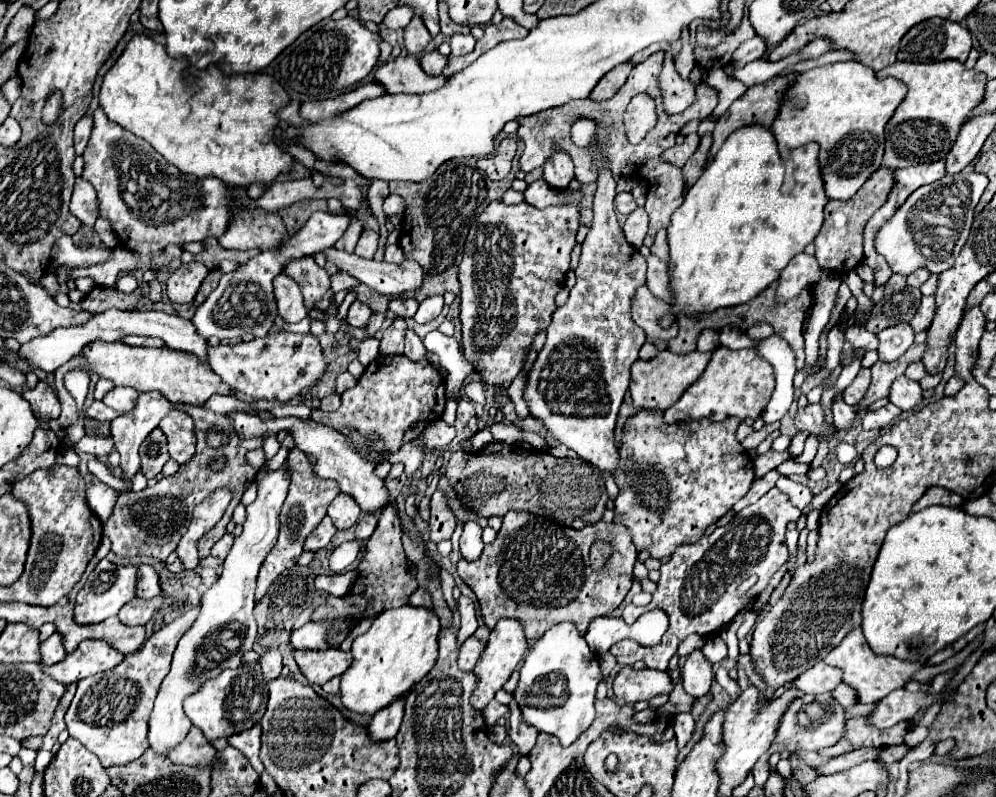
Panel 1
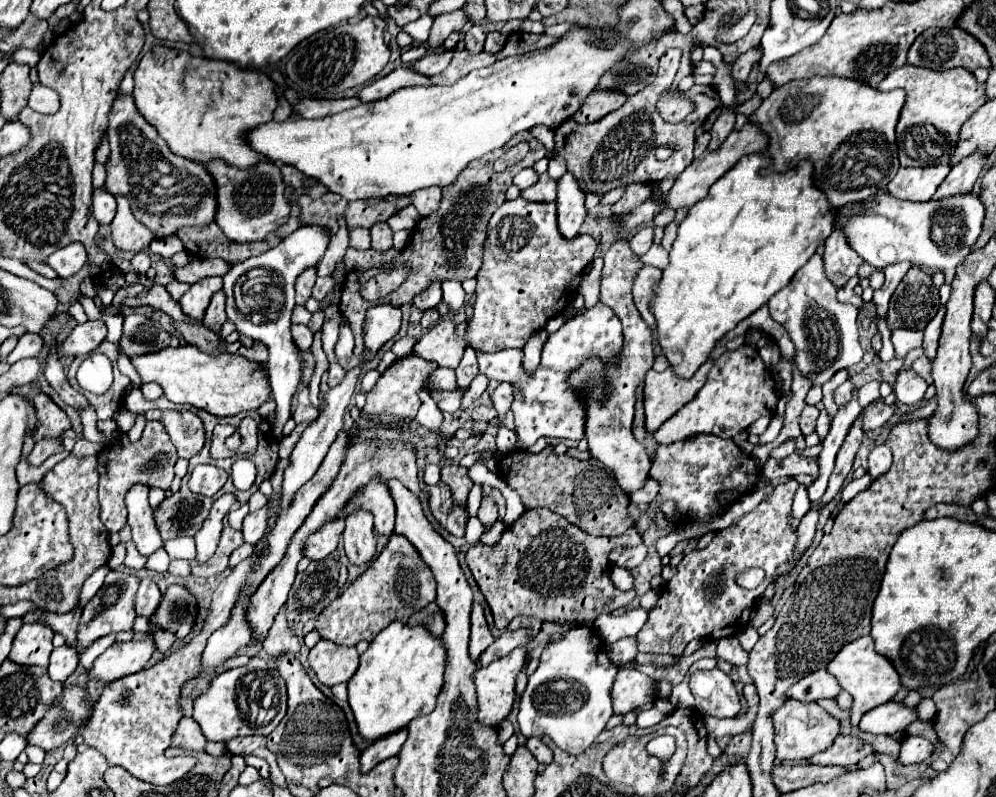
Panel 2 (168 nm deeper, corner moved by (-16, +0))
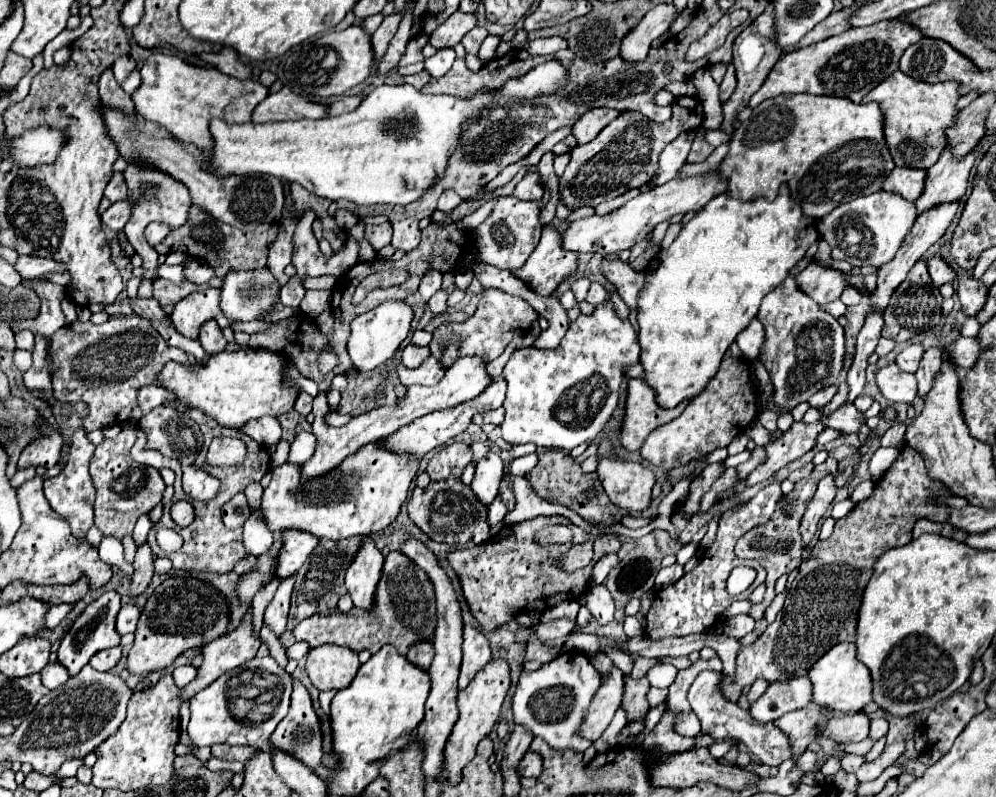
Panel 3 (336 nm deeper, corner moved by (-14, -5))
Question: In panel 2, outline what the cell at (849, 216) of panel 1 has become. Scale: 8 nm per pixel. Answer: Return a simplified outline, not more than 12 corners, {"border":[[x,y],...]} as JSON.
{"border":[[834,231],[826,239],[824,271],[842,289],[864,263]]}

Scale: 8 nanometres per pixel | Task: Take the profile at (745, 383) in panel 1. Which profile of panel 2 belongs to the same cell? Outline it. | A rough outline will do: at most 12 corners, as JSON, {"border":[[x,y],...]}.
{"border":[[750,345],[720,355],[656,443],[732,439],[778,391]]}

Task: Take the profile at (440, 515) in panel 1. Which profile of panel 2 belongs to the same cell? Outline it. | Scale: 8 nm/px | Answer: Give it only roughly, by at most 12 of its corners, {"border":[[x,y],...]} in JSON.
{"border":[[444,463],[440,477],[456,503],[466,503],[472,479],[458,463]]}

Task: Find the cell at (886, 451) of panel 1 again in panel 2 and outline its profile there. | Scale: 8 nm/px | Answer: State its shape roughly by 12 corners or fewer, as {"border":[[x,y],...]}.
{"border":[[878,445],[868,455],[872,479],[884,475],[892,465],[892,453]]}

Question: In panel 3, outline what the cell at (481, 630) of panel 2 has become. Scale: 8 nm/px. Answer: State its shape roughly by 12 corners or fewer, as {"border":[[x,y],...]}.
{"border":[[464,626],[460,690],[492,660],[490,642]]}

